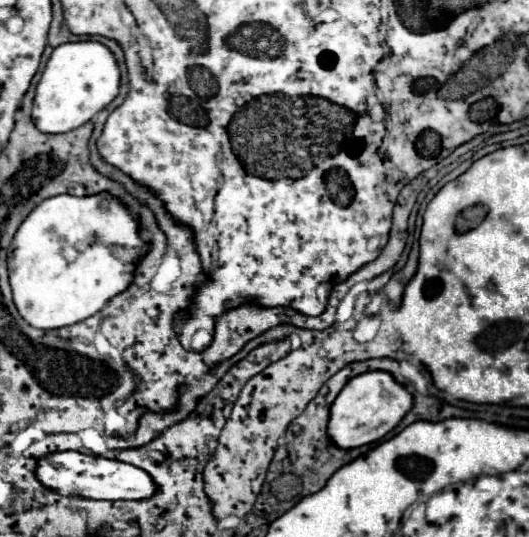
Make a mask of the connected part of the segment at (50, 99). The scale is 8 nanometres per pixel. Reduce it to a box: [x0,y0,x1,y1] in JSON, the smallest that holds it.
[33,41,119,133]

